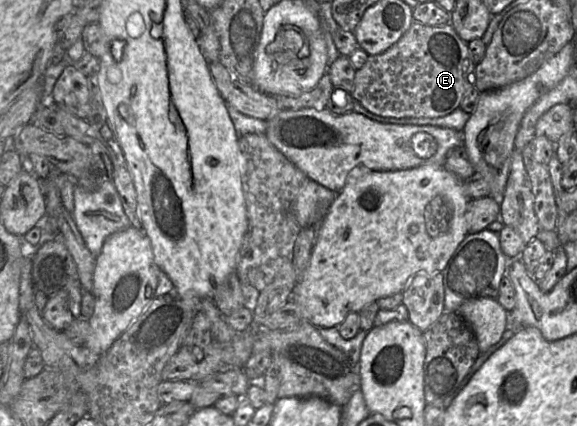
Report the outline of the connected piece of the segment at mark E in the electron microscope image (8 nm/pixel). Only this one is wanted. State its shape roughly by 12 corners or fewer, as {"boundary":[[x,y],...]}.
{"boundary":[[414,21],[356,71],[382,117],[443,117],[475,88],[468,42]]}

